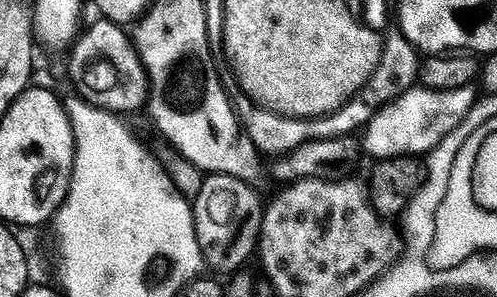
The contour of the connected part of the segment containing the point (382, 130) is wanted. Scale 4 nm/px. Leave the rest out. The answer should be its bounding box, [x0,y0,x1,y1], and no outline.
[362,85,480,160]

